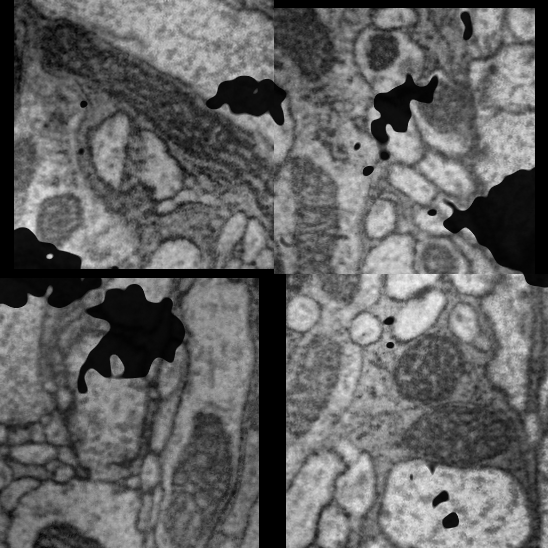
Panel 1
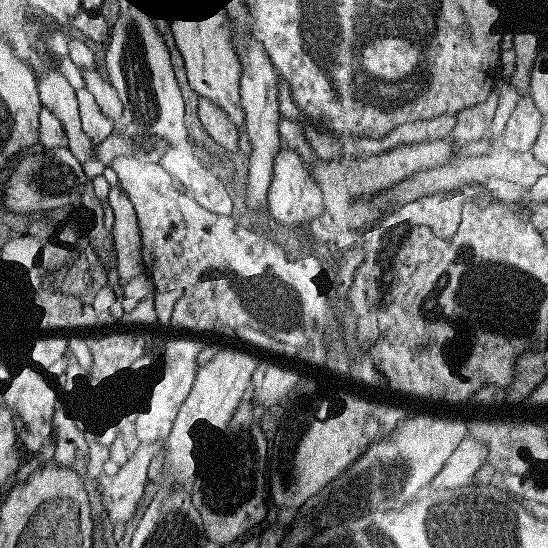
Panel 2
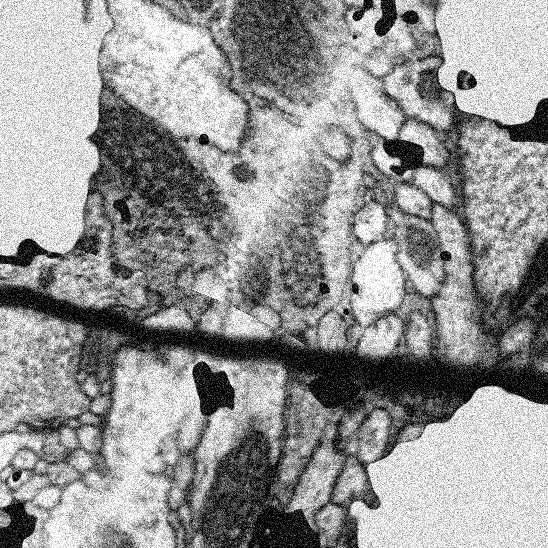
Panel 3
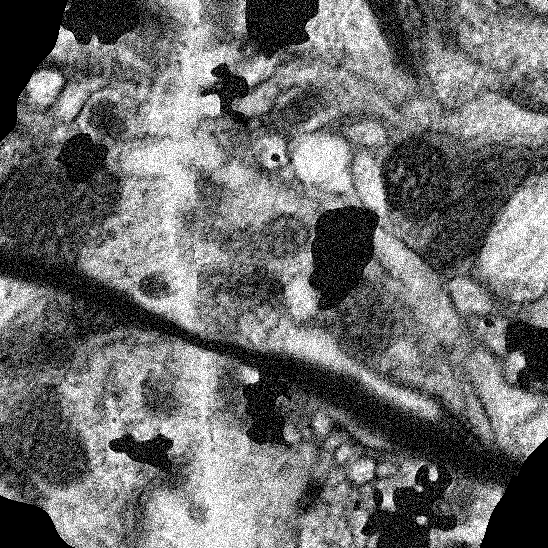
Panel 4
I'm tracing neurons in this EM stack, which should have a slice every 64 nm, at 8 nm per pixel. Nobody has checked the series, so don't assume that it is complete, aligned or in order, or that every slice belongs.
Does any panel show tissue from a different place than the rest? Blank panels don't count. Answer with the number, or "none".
2

